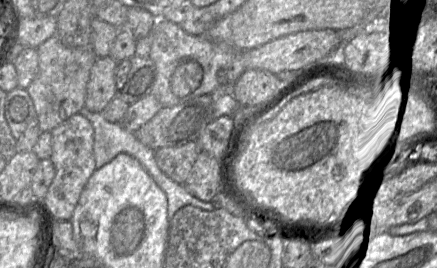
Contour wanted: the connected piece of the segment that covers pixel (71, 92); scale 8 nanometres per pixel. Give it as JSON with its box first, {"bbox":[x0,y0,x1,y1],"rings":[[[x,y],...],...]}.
{"bbox":[26,35,97,132],"rings":[[[54,35],[37,48],[39,72],[26,89],[32,98],[41,132],[50,132],[85,107],[91,68],[97,57],[92,48],[69,48]]]}

